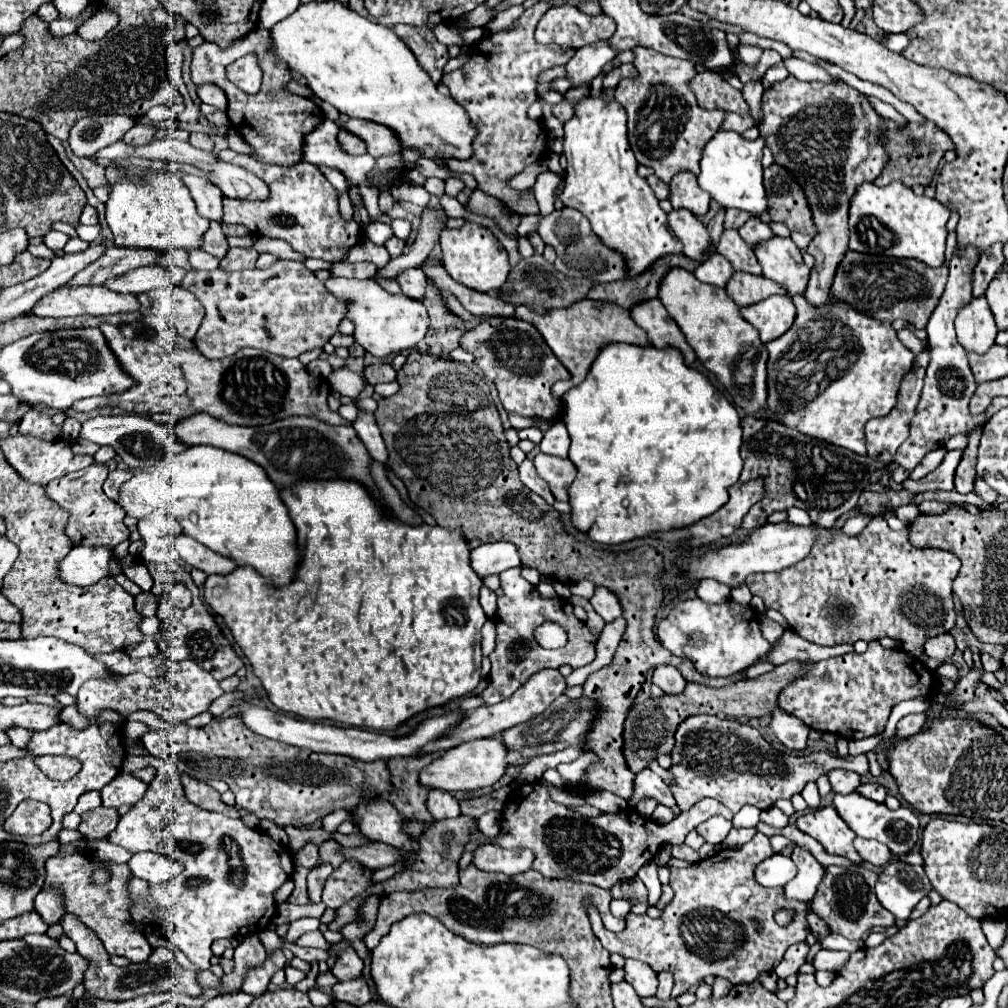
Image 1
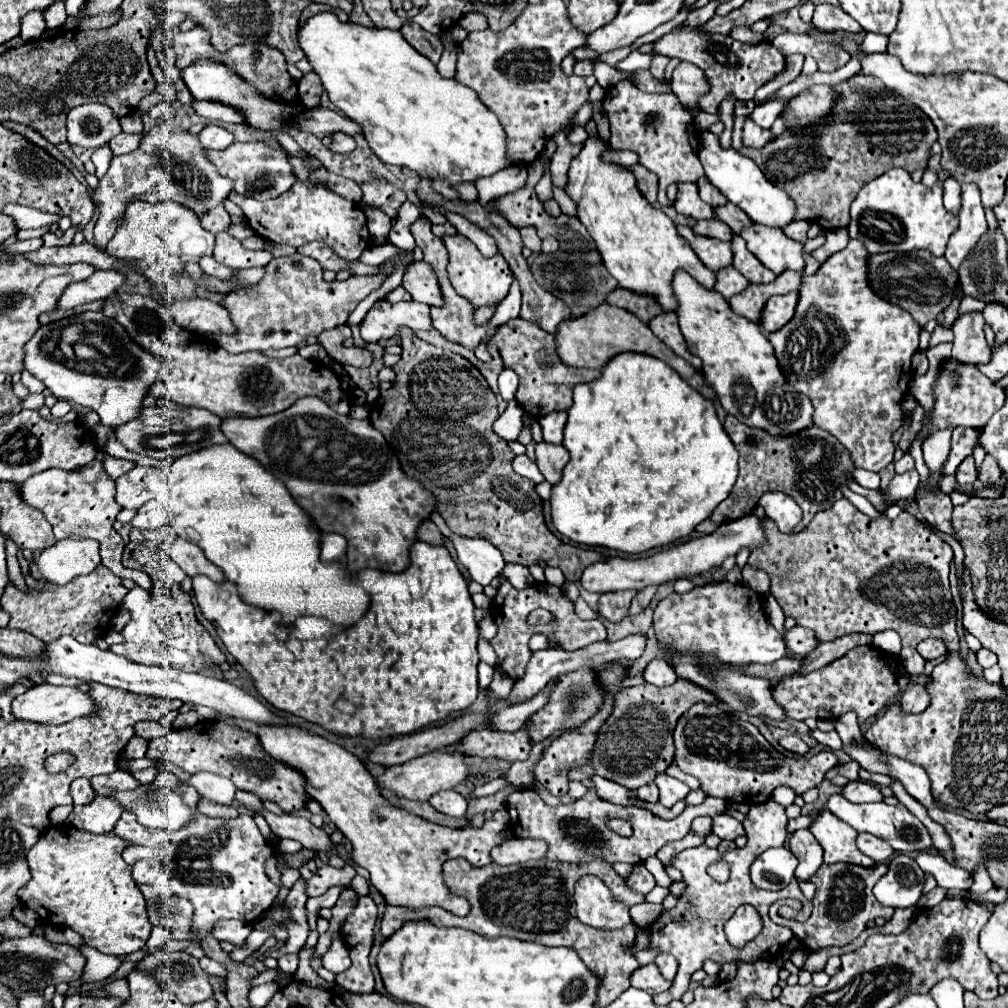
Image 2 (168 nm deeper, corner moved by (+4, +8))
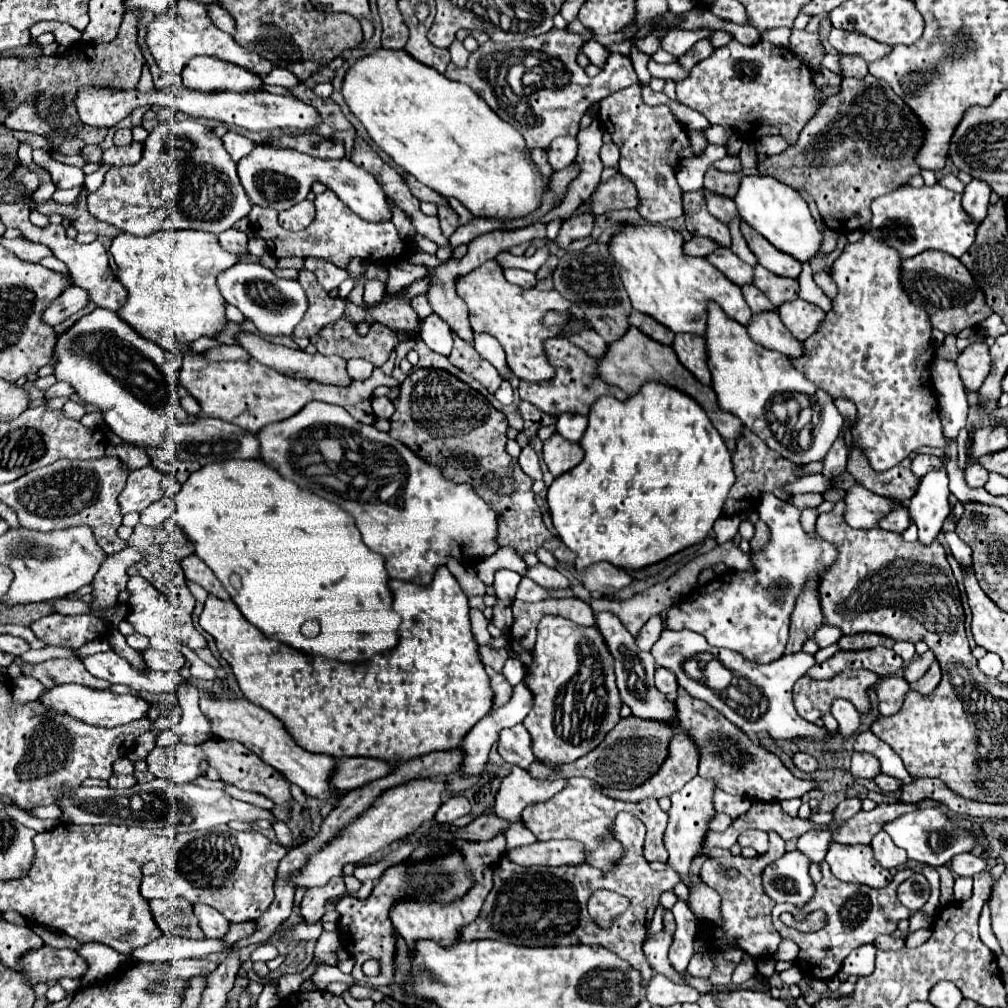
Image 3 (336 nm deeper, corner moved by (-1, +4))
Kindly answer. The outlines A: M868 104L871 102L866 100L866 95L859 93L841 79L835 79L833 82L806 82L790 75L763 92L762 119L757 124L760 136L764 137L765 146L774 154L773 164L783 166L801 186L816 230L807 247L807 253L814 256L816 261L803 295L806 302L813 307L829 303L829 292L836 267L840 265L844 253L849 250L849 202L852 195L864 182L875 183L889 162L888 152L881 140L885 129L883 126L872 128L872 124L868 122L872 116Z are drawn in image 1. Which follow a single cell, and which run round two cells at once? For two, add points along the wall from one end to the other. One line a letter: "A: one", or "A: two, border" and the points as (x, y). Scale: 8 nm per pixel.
A: one

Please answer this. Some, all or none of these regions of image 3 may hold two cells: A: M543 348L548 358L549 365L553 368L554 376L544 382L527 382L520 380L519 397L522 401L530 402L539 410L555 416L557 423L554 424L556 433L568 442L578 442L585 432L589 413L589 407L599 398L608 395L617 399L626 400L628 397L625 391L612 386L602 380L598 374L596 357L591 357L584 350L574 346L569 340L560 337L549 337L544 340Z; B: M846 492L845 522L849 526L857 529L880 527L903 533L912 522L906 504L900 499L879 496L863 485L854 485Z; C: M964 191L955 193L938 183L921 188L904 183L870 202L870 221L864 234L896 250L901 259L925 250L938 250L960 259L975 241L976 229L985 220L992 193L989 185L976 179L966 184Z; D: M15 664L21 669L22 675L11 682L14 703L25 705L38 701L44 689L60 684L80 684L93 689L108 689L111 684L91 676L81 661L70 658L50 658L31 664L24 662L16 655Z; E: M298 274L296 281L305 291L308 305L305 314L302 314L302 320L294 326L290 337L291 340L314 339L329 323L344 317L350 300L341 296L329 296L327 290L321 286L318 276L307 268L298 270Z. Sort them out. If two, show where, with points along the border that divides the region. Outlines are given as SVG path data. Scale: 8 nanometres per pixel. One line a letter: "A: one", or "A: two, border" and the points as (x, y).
A: two, border (585, 415), (563, 411), (556, 417)
B: two, border (902, 504), (887, 514), (878, 523), (879, 526)
C: two, border (962, 194), (961, 205), (977, 225)
D: two, border (22, 675), (34, 677), (44, 688)
E: one

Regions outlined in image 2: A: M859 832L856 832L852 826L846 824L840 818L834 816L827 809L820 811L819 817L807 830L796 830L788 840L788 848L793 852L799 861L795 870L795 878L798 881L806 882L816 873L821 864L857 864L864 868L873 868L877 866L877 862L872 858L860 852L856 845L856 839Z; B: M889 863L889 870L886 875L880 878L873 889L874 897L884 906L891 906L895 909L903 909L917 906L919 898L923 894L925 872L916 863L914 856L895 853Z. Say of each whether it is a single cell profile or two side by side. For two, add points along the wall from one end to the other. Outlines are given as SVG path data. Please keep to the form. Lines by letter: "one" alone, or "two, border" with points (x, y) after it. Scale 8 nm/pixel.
A: two, border (810, 829), (809, 831), (822, 849), (823, 862)
B: one

